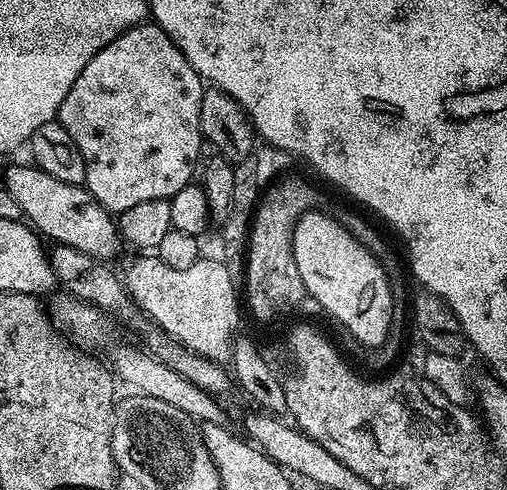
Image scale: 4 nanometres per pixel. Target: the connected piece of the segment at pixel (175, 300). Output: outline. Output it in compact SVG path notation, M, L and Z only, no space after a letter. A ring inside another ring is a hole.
M144 252L122 270L122 281L129 299L135 305L137 302L174 341L211 362L231 363L240 306L236 303L237 283L219 257L202 256L192 267L179 269Z

